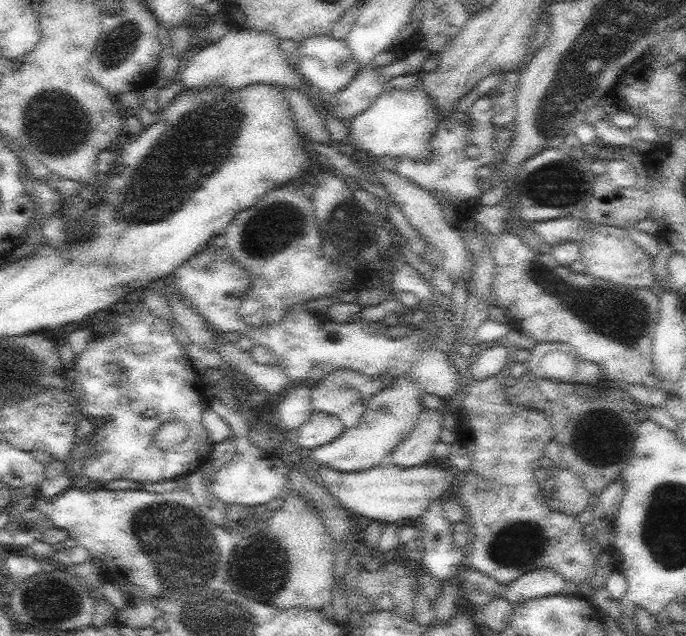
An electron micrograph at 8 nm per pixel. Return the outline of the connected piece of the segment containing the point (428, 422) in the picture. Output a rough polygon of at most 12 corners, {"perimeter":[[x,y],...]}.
{"perimeter":[[421,412],[416,426],[386,459],[402,468],[433,459],[444,417]]}

